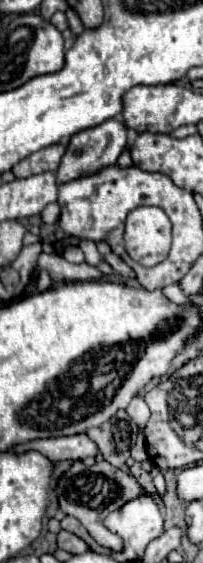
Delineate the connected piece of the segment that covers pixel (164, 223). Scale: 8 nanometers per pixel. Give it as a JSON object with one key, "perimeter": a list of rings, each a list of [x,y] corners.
{"perimeter":[[[132,210],[126,220],[126,250],[142,266],[160,264],[170,250],[170,220],[158,210]]]}

